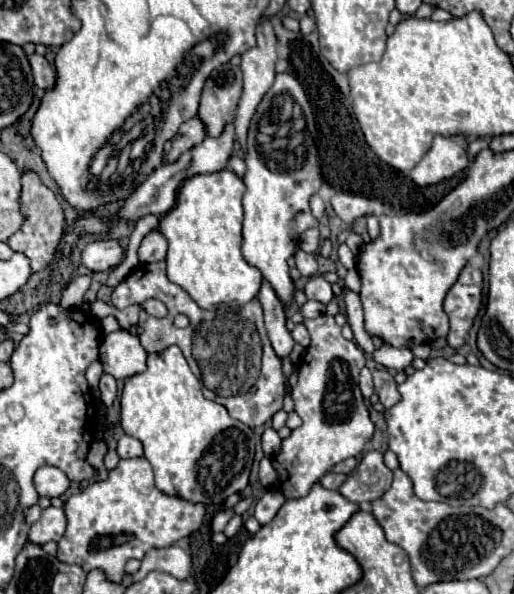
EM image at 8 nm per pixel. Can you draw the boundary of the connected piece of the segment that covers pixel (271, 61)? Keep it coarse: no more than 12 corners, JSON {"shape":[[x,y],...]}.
{"shape":[[260,20],[244,74],[234,128],[244,150],[248,124],[276,76],[276,34]]}

